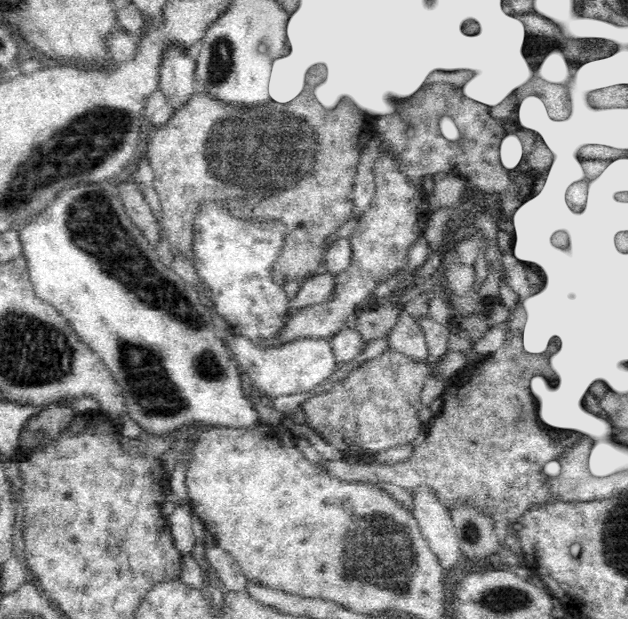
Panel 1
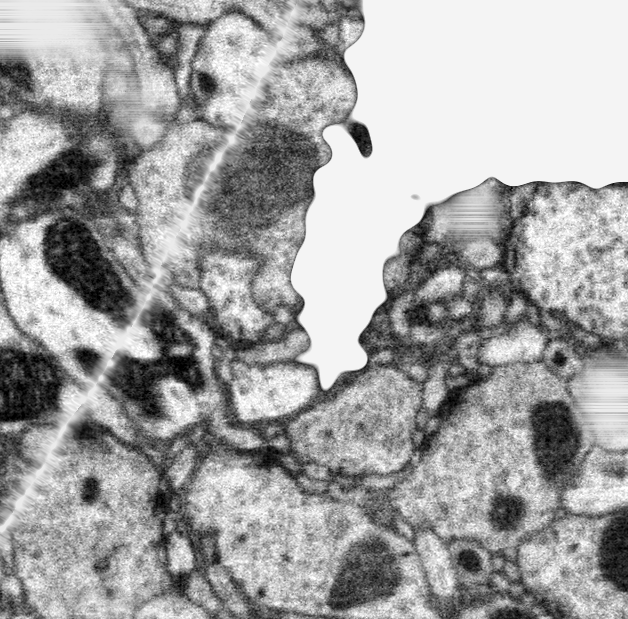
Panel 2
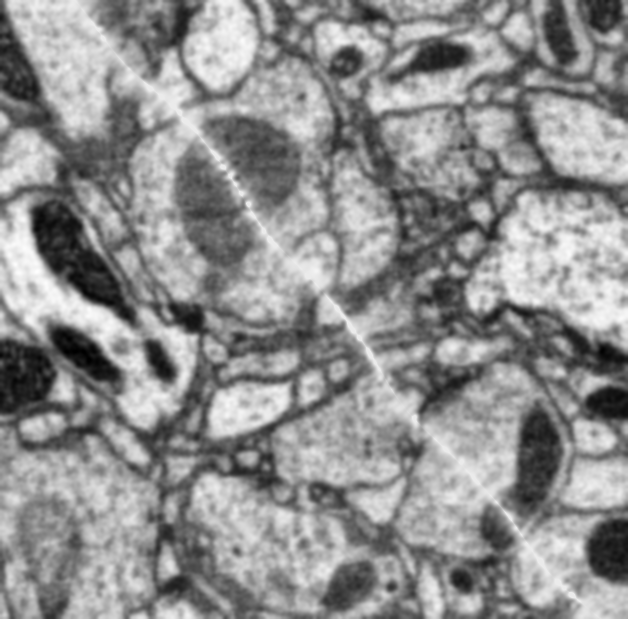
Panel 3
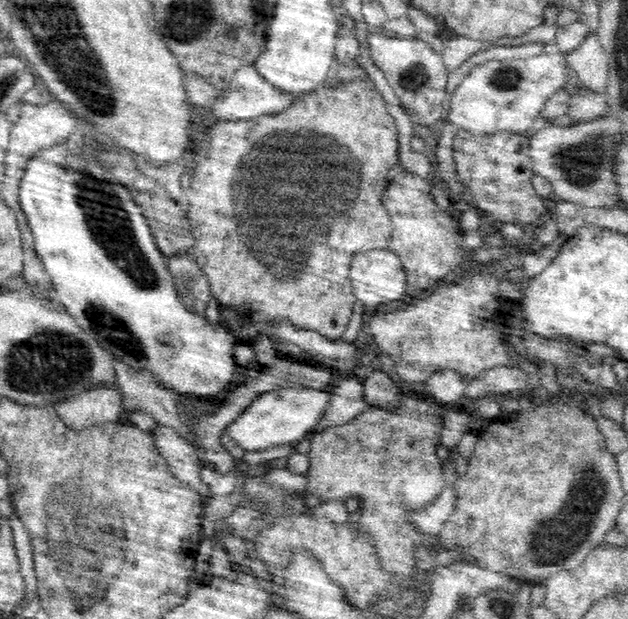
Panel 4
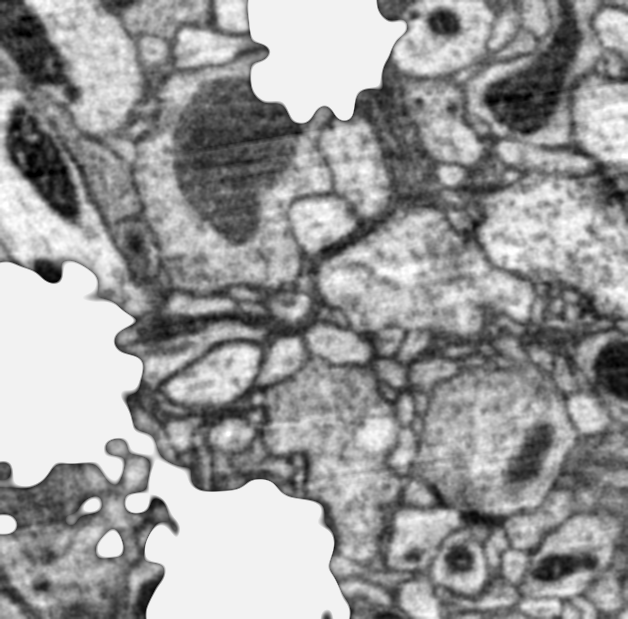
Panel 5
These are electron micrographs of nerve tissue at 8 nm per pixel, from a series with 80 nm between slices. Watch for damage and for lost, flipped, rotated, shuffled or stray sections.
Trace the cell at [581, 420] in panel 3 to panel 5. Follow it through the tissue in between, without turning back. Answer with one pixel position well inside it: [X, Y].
[592, 418]

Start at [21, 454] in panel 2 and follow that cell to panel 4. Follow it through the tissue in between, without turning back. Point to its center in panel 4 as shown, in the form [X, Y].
[101, 406]

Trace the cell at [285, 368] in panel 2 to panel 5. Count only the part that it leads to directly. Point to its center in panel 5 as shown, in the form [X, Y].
[229, 371]

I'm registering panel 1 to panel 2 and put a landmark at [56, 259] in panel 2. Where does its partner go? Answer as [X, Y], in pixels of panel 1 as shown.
[74, 225]

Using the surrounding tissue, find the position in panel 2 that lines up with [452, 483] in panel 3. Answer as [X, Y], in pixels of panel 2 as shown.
[464, 477]

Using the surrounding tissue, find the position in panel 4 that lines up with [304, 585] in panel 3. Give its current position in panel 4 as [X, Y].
[336, 591]

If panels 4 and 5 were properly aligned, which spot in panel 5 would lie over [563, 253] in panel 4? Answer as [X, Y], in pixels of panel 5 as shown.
[506, 192]

